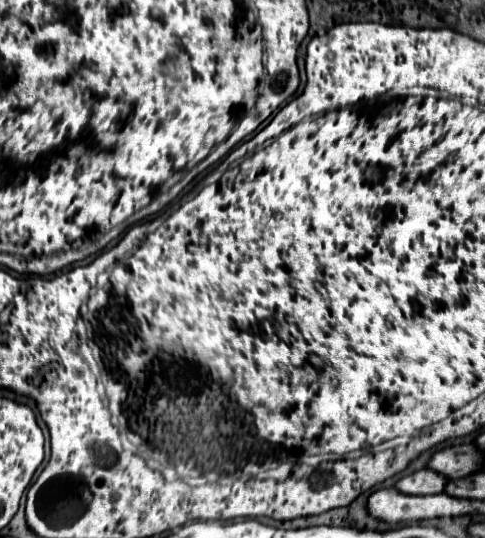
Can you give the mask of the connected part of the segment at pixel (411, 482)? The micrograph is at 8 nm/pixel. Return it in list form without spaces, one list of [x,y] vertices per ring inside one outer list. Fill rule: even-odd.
[[[420,469],[412,475],[402,477],[396,483],[396,489],[402,493],[418,493],[418,495],[432,495],[432,493],[442,493],[444,485],[448,479],[442,475],[430,471],[430,469]]]

